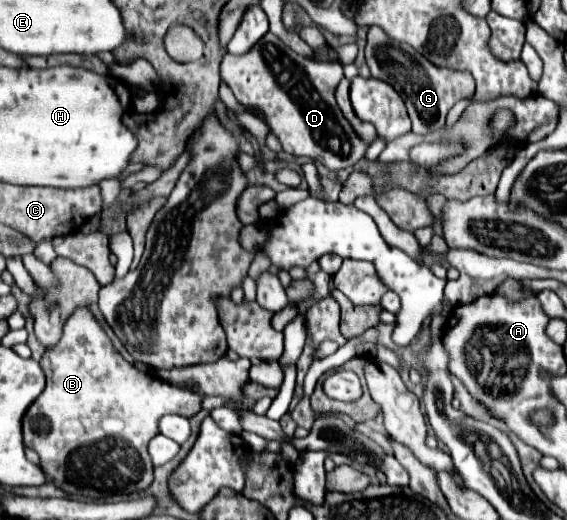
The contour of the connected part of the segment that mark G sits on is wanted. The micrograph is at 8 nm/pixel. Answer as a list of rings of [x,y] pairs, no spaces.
[[[379,26],[369,28],[365,56],[367,56],[371,76],[377,80],[389,82],[401,94],[401,98],[407,106],[409,118],[413,122],[415,134],[429,134],[429,132],[441,130],[449,108],[453,108],[455,102],[473,96],[473,92],[475,92],[475,82],[473,82],[471,74],[451,72],[447,68],[433,66],[427,58],[423,58],[409,44],[391,40]]]

